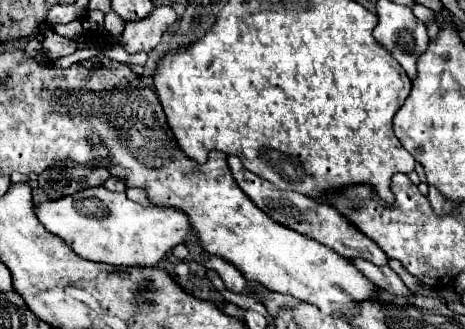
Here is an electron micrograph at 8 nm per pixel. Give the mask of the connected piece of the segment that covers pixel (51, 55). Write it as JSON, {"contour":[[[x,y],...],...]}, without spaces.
{"contour":[[[51,29],[44,32],[42,41],[43,52],[50,60],[72,54],[77,49],[77,43],[56,34]]]}

